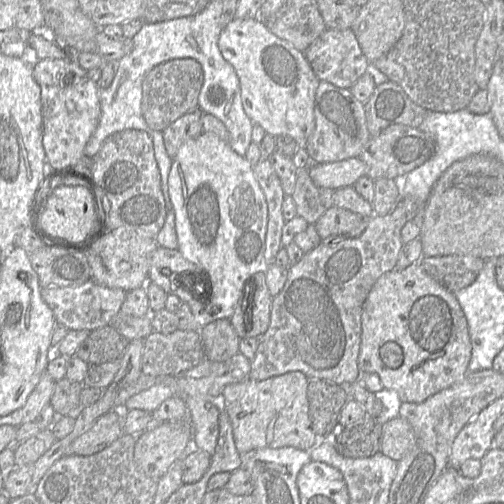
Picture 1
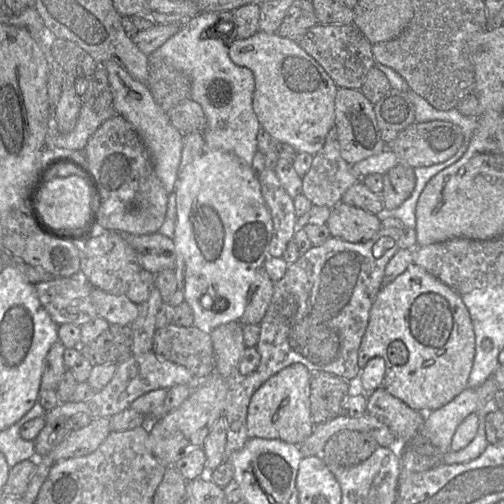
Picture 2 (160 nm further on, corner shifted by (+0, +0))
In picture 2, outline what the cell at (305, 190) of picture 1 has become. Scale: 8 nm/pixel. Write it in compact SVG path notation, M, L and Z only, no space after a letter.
M333 127L327 134L323 147L313 155L309 171L302 177L302 194L312 202L313 206L333 208L341 203L341 198L347 189L359 181L361 178L352 173L351 165L341 157L337 131Z

